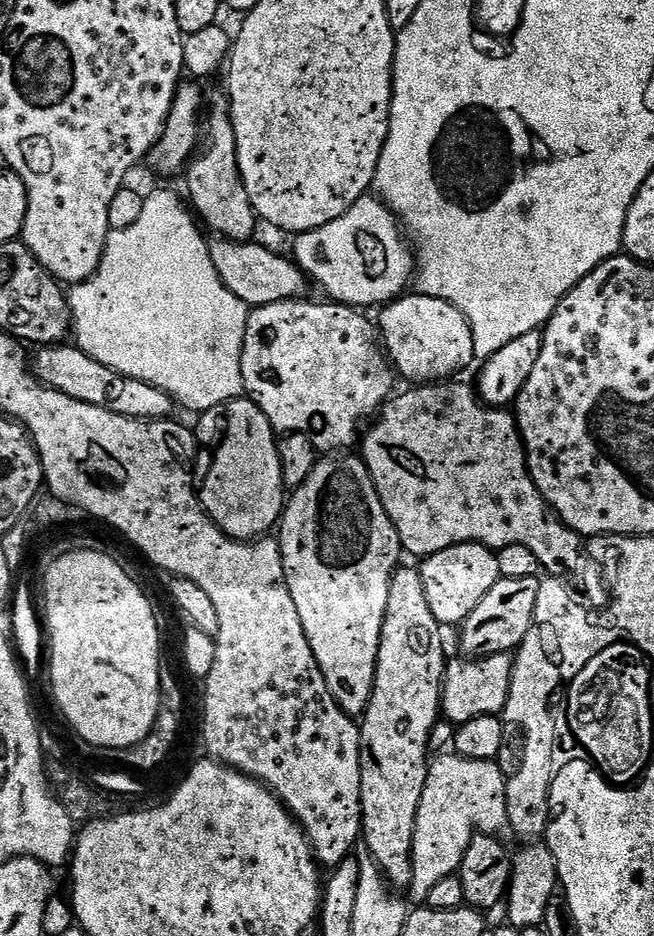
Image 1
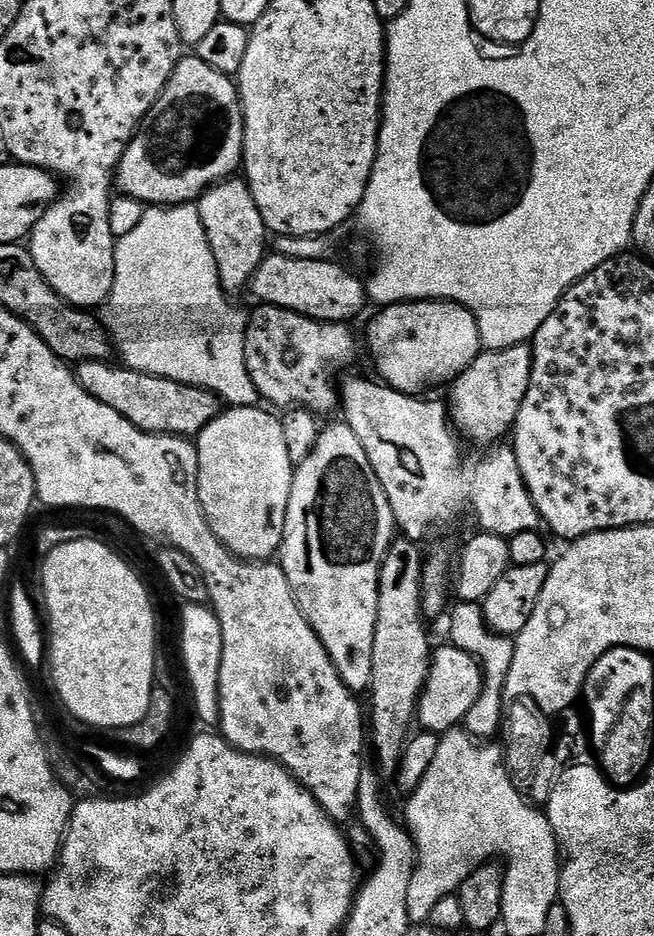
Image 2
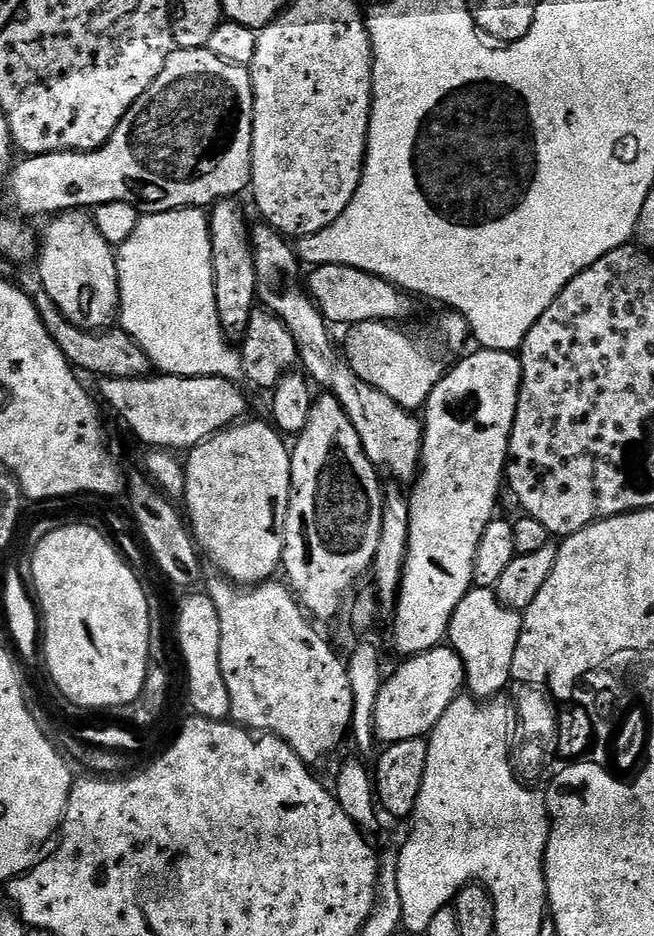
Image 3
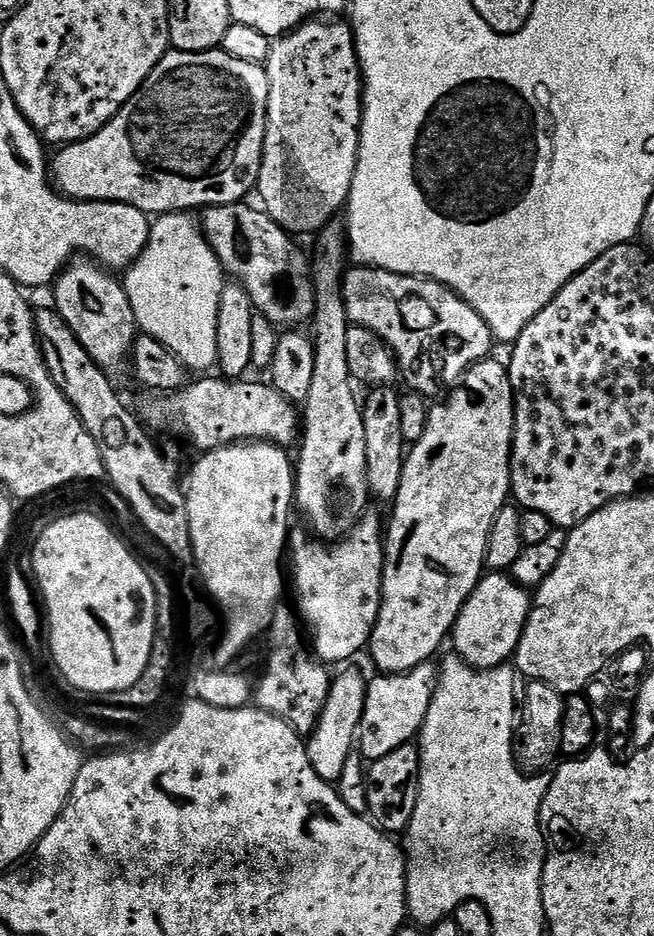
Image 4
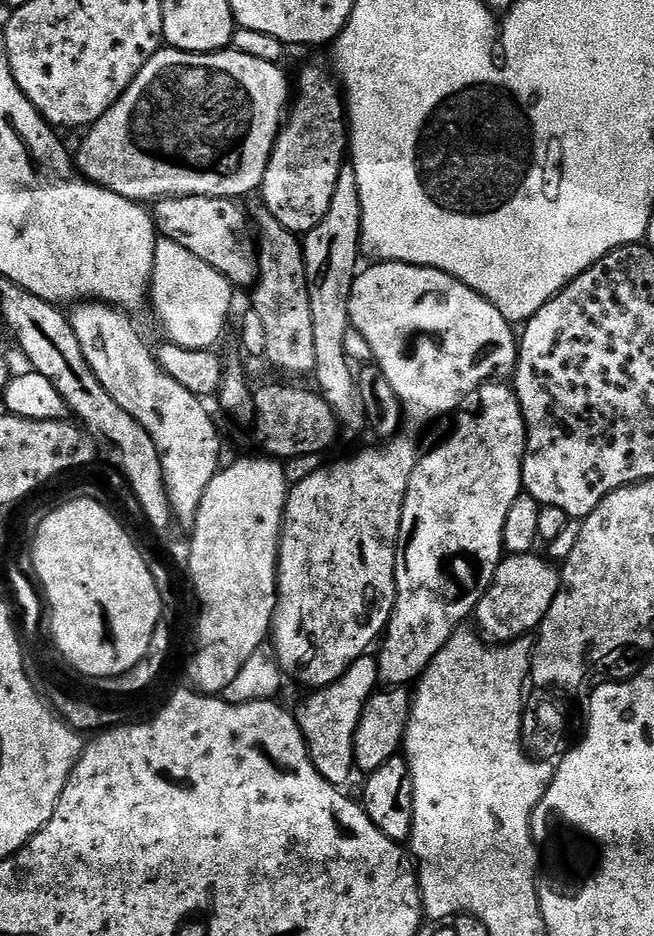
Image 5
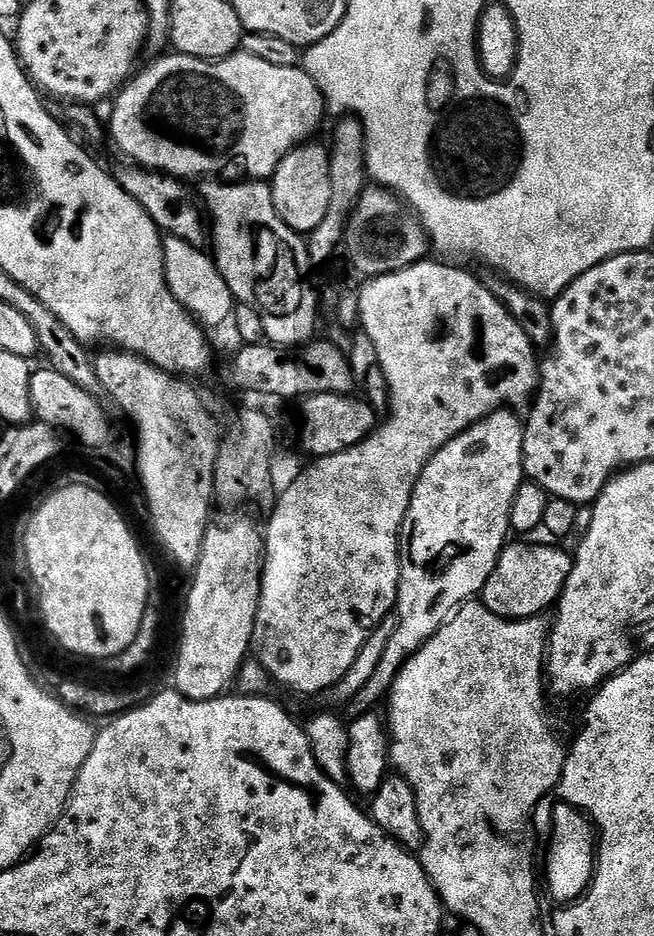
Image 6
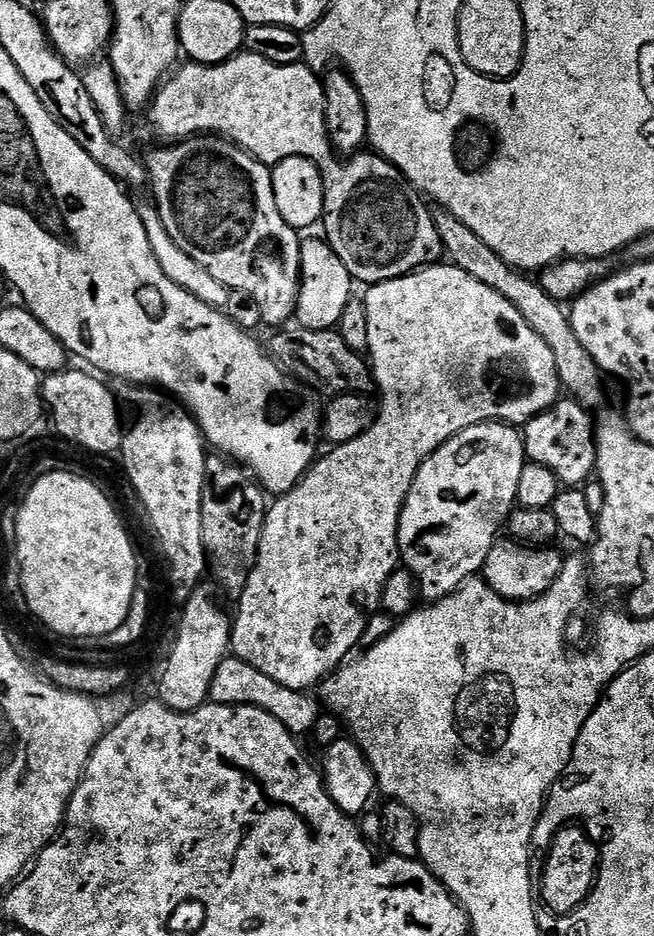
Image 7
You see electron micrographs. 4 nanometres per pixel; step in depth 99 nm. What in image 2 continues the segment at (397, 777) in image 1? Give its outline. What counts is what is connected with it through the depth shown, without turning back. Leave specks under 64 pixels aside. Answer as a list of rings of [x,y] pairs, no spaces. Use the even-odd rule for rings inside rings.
[[[407,538],[393,539],[380,571],[380,589],[378,590],[378,622],[374,626],[374,662],[372,663],[372,716],[370,712],[370,744],[376,747],[376,760],[379,771],[385,777],[397,775],[397,768],[403,757],[405,744],[410,739],[408,727],[414,724],[418,712],[420,694],[424,683],[428,681],[430,647],[428,632],[424,629],[426,617],[422,611],[422,581],[424,578],[425,557],[420,557],[421,545]]]

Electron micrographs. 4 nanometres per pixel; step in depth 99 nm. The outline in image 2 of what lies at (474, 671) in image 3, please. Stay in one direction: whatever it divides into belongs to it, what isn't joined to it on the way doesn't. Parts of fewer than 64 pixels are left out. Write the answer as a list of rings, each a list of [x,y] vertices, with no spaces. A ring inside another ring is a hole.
[[[457,603],[457,608],[451,609],[452,621],[448,624],[448,632],[452,635],[451,647],[460,648],[466,654],[470,654],[480,663],[480,670],[484,673],[484,685],[480,691],[478,702],[470,706],[470,714],[466,714],[463,727],[469,736],[488,742],[493,739],[496,731],[502,728],[502,721],[506,716],[506,697],[504,683],[510,674],[510,666],[514,662],[514,650],[516,649],[513,637],[502,636],[484,620],[484,610],[479,603]]]

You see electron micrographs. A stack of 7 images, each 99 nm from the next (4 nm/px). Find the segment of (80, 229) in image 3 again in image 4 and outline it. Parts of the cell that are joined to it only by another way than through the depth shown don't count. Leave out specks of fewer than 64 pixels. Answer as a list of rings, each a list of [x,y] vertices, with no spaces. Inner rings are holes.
[[[84,258],[81,261],[81,264],[69,263],[68,267],[56,277],[54,281],[56,304],[54,303],[54,308],[60,313],[60,317],[68,323],[70,330],[74,330],[74,334],[78,338],[78,342],[82,342],[86,354],[90,354],[90,358],[94,358],[94,362],[99,368],[112,374],[115,373],[115,368],[123,362],[124,356],[126,360],[126,354],[131,353],[132,346],[136,342],[138,325],[134,318],[134,310],[130,306],[130,298],[126,294],[123,283],[117,277],[115,280],[112,277],[115,275],[111,271],[105,270],[91,259]]]

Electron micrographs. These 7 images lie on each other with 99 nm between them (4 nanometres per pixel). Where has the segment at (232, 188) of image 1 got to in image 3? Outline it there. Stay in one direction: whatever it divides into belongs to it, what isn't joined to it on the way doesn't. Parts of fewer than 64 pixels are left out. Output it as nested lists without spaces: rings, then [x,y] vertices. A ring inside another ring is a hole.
[[[235,199],[220,200],[211,205],[208,229],[212,239],[212,265],[214,266],[214,302],[218,306],[218,322],[229,341],[243,341],[246,326],[250,326],[252,313],[257,311],[258,274],[256,253],[252,247],[250,223]]]

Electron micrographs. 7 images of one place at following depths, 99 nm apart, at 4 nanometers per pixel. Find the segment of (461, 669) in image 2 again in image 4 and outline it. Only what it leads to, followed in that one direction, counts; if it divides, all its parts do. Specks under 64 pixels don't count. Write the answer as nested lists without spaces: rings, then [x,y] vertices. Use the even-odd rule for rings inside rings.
[[[429,662],[403,674],[384,674],[379,678],[381,680],[373,679],[369,683],[365,710],[362,714],[356,741],[359,753],[368,762],[378,760],[384,755],[390,754],[391,751],[417,739],[418,730],[424,724],[424,716],[430,710],[432,695],[436,693],[438,668],[435,663]]]

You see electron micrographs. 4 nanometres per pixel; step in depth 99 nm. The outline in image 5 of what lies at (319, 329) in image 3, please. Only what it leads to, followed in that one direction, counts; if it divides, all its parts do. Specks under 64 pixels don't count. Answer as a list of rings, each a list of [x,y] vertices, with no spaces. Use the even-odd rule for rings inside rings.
[[[170,196],[166,200],[157,200],[154,204],[156,231],[165,240],[178,242],[178,246],[186,246],[194,258],[202,258],[206,266],[214,266],[237,289],[251,289],[258,275],[258,244],[254,239],[254,228],[247,216],[239,208],[237,201],[222,196]]]

